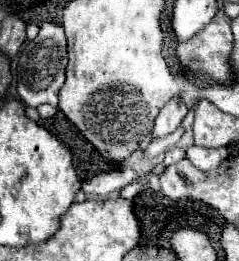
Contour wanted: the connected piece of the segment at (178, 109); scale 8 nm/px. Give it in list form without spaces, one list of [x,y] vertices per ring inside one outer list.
[[[171,100],[161,112],[159,112],[159,116],[157,116],[157,120],[155,120],[155,126],[153,126],[153,138],[161,138],[161,136],[167,136],[167,134],[171,134],[179,124],[181,124],[181,120],[185,118],[185,114],[187,114],[187,108],[185,108],[185,104],[181,104],[179,100]]]

